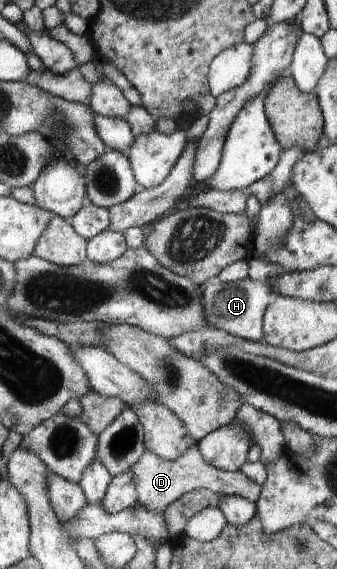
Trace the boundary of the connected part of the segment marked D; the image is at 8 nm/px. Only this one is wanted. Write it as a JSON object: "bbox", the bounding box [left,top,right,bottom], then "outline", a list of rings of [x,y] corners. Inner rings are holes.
{"bbox":[126,444,261,515],"outline":[[[197,444],[188,446],[174,461],[163,460],[144,449],[126,472],[131,475],[132,483],[135,483],[135,494],[138,496],[136,504],[147,512],[160,515],[172,502],[193,489],[205,489],[214,495],[235,495],[254,504],[261,490],[258,484],[249,480],[241,471],[219,470],[207,464],[202,459]]]}

